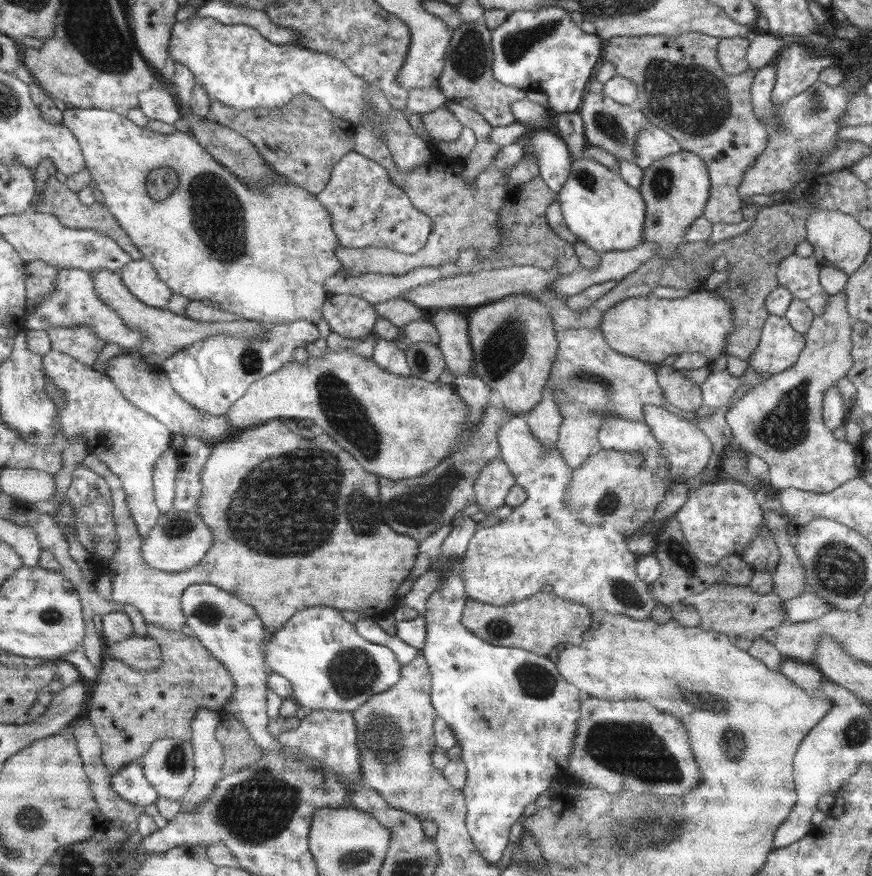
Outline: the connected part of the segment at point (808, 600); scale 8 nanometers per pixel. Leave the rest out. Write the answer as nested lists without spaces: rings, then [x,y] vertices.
[[[802,593],[799,597],[785,600],[783,609],[785,610],[785,618],[787,618],[784,623],[792,624],[814,620],[834,608],[816,593]]]

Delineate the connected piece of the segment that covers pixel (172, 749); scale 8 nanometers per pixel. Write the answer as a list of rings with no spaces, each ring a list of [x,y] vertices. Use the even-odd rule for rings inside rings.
[[[172,738],[155,741],[140,764],[159,796],[172,802],[180,802],[194,782],[194,747],[191,741]]]

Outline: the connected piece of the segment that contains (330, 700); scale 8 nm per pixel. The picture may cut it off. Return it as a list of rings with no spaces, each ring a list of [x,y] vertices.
[[[331,606],[299,610],[268,639],[268,669],[288,679],[293,686],[292,699],[310,710],[352,712],[371,696],[394,686],[401,677],[402,664],[394,652],[362,638],[354,625]]]

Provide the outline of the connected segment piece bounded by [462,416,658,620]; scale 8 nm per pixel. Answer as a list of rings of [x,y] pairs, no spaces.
[[[523,416],[508,419],[497,432],[500,458],[508,465],[515,481],[526,492],[526,500],[507,519],[494,526],[478,526],[464,554],[462,578],[470,599],[494,606],[525,599],[536,594],[544,586],[552,586],[552,592],[564,600],[577,602],[592,613],[605,610],[610,614],[624,614],[634,620],[648,620],[655,612],[657,600],[648,584],[638,578],[635,566],[637,555],[627,547],[627,538],[610,525],[586,524],[569,506],[568,483],[572,482],[572,468],[568,466],[557,446],[547,450],[532,434]]]

